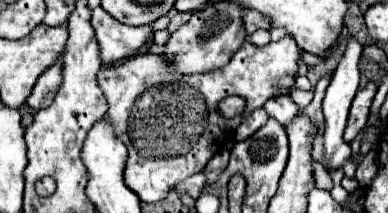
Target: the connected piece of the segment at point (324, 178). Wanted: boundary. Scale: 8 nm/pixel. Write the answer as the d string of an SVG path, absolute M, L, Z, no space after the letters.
M313 161L312 166L313 177L314 181L316 182L315 186L319 189L329 191L331 189L331 179L324 166L318 161Z

